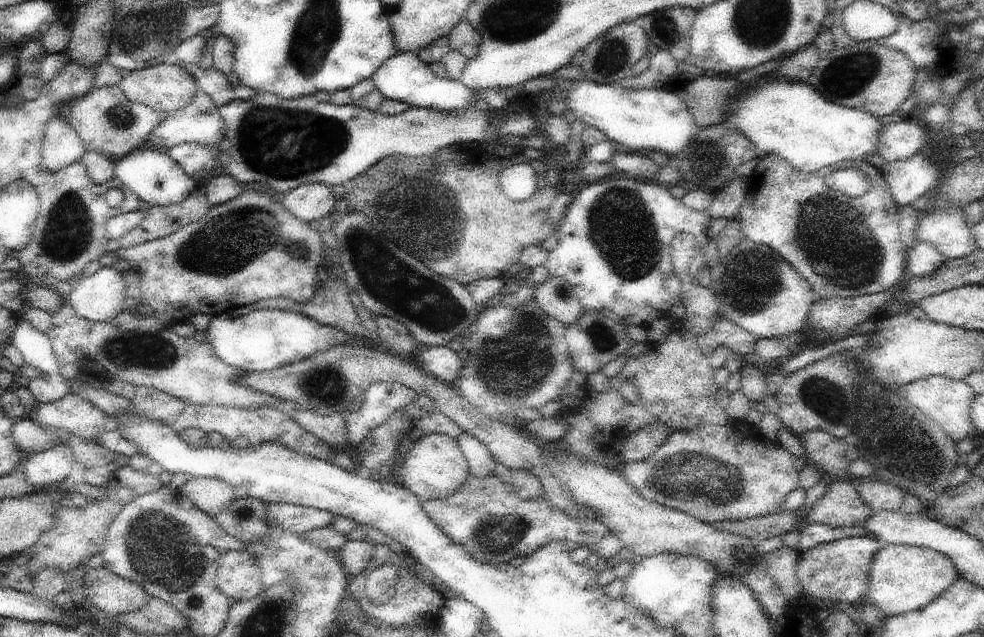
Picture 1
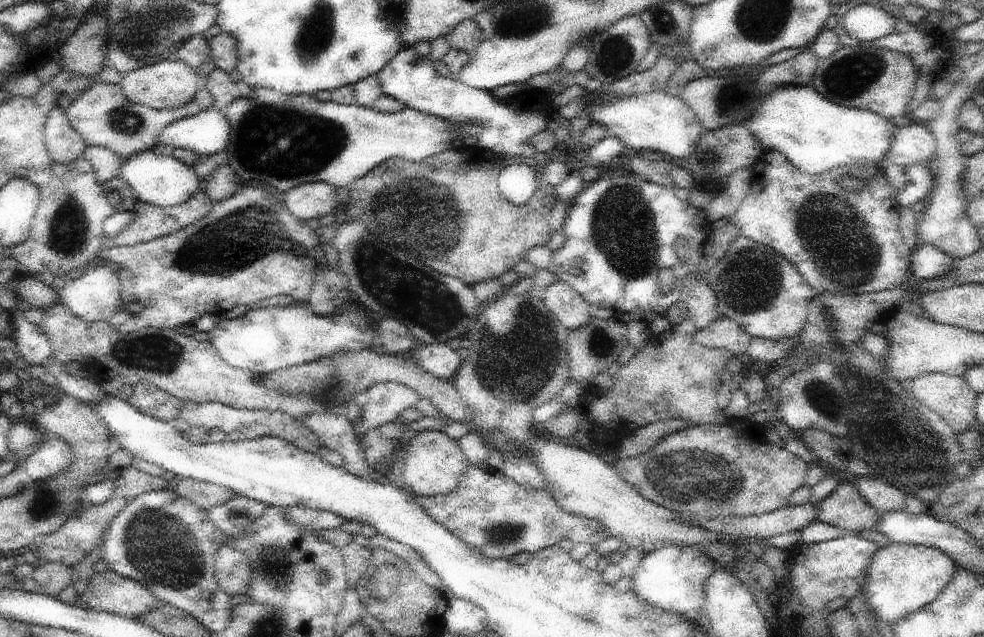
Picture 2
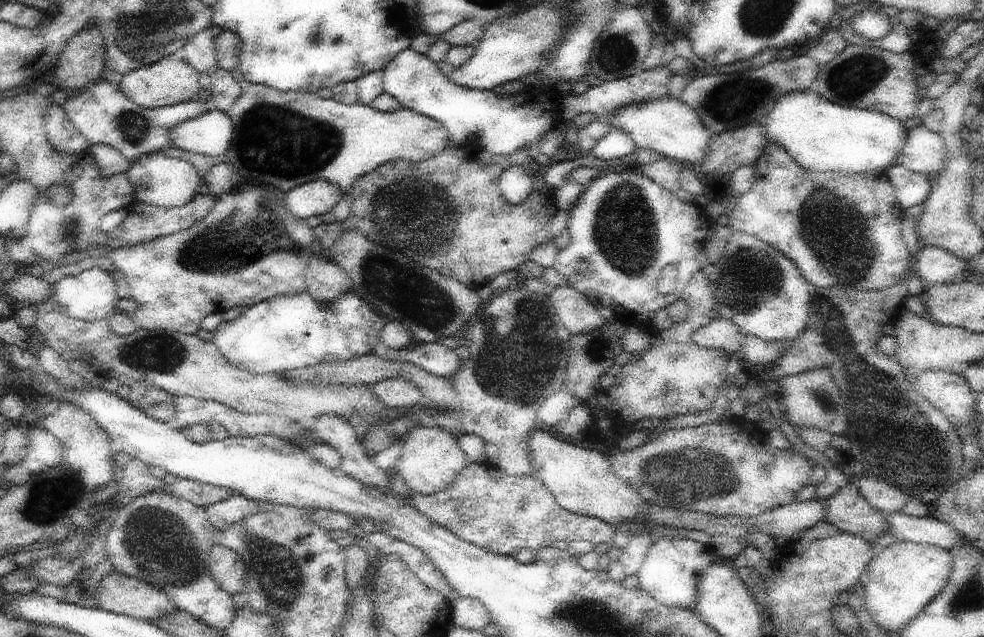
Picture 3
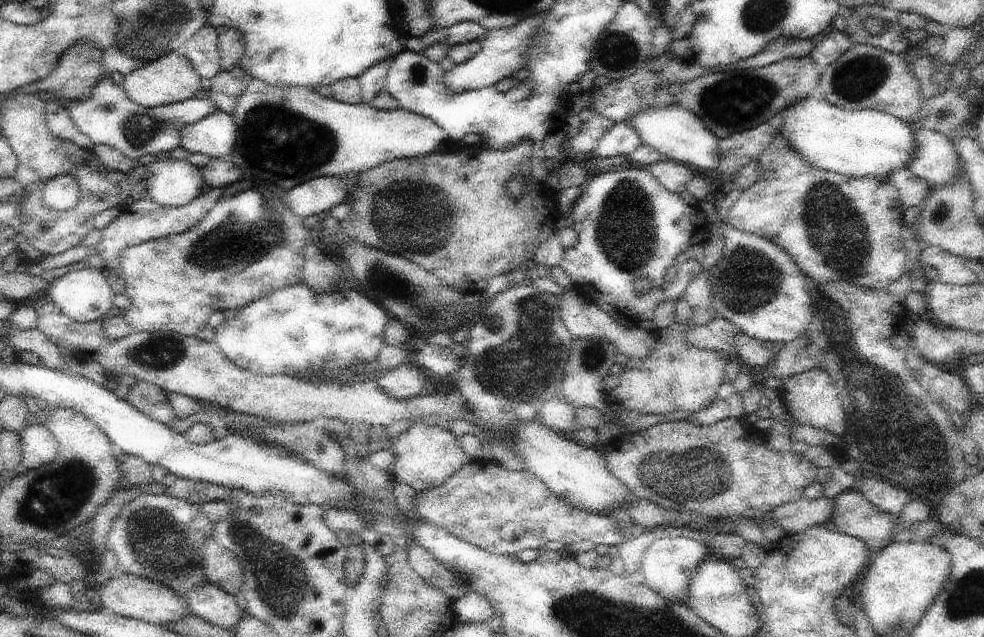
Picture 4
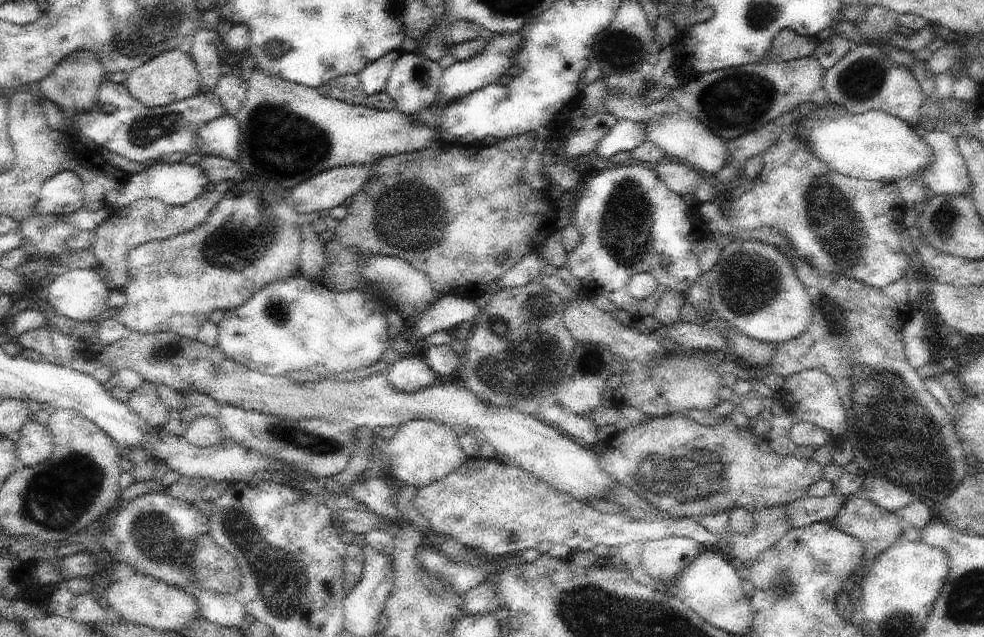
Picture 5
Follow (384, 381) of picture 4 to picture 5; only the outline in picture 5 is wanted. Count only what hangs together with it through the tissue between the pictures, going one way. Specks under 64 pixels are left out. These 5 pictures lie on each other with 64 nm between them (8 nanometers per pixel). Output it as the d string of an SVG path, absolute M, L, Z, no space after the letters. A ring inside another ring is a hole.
M420 353L407 354L389 369L388 382L400 392L418 392L434 385L438 375L426 364Z

